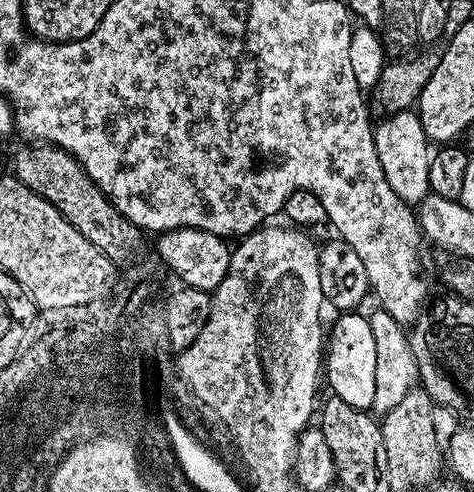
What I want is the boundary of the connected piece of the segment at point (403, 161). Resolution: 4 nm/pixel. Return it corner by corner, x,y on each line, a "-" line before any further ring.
409,109
383,117
374,126
374,143
376,152
380,156
380,168
384,168
384,176
388,176
388,184
392,184
392,192
396,192
401,202
422,203
430,193
428,168
432,143
427,138
417,113

